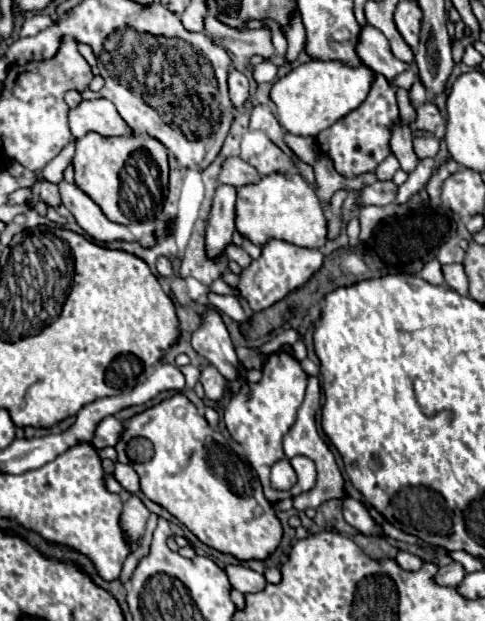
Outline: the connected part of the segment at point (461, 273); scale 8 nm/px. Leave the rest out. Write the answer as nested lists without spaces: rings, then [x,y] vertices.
[[[443,264],[441,270],[443,270],[443,280],[451,290],[455,290],[459,294],[467,294],[467,284],[469,282],[467,282],[463,264]]]

